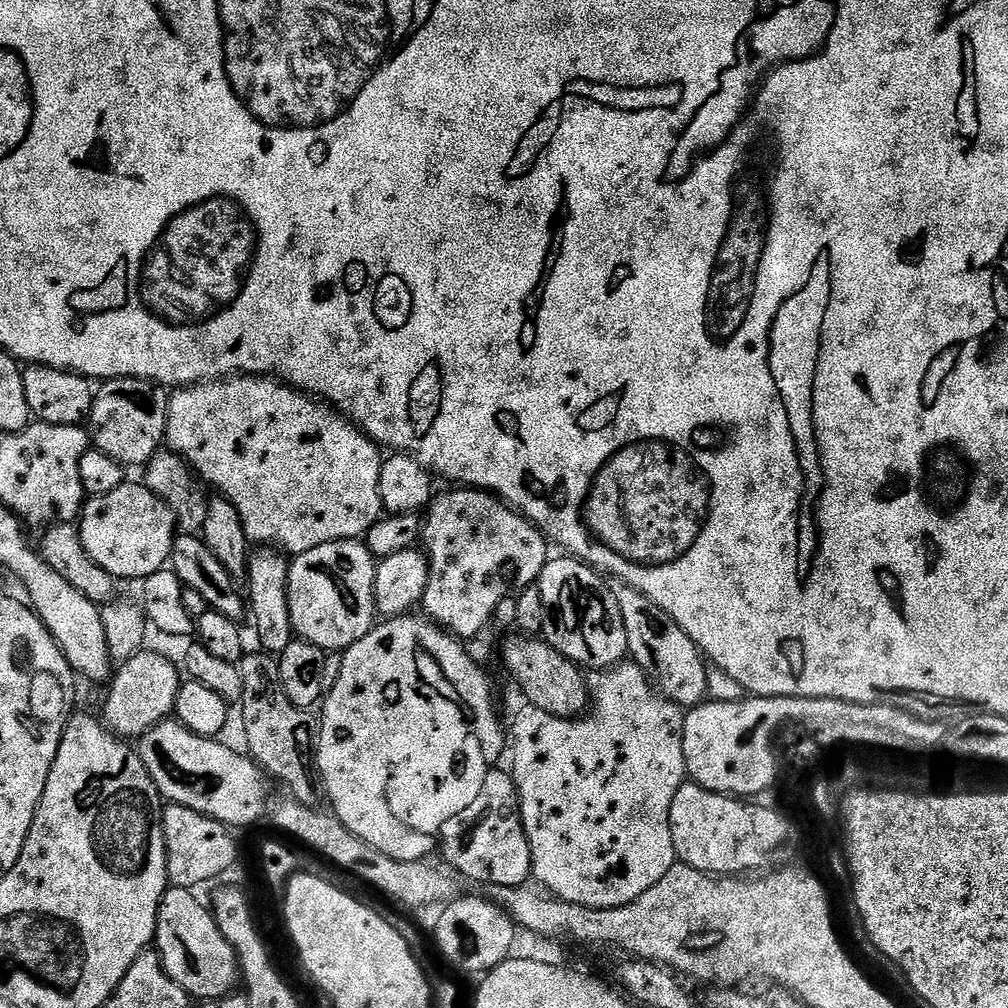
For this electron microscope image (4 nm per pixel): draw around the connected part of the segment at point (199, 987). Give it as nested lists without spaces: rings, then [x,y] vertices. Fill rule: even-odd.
[[[169,887],[160,904],[156,923],[155,951],[159,952],[168,977],[184,987],[189,997],[196,996],[201,1002],[222,1000],[241,987],[242,971],[240,959],[234,946],[222,934],[216,924],[216,917],[207,903],[196,897],[195,891],[187,888]]]

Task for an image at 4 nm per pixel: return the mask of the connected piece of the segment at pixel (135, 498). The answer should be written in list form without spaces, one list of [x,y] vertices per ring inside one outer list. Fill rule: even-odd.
[[[126,482],[110,494],[91,497],[82,509],[78,527],[90,556],[120,582],[142,582],[165,567],[171,561],[178,535],[176,513],[142,482]]]

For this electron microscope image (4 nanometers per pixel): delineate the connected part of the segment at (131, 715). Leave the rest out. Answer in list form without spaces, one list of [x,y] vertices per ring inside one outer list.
[[[141,650],[136,656],[131,656],[119,665],[118,671],[113,675],[110,681],[110,687],[107,689],[108,701],[104,704],[104,716],[102,720],[107,727],[111,728],[117,736],[121,738],[139,738],[145,736],[150,728],[160,724],[163,720],[169,719],[176,711],[176,699],[182,685],[182,672],[179,667],[176,668],[164,656],[159,656],[156,652]]]

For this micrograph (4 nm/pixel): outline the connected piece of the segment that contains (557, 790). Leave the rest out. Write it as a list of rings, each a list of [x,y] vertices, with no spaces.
[[[621,662],[607,670],[601,671],[600,676],[590,688],[590,711],[570,720],[563,720],[557,716],[546,714],[542,710],[531,706],[524,709],[516,716],[512,728],[510,724],[510,756],[512,752],[512,768],[510,775],[516,782],[516,789],[520,794],[520,813],[524,822],[524,829],[528,835],[532,850],[532,874],[537,885],[545,884],[551,895],[566,902],[578,902],[578,906],[591,908],[613,908],[626,906],[634,902],[650,886],[662,882],[662,874],[670,870],[677,863],[674,850],[674,838],[670,834],[670,802],[674,802],[674,794],[688,776],[688,767],[684,757],[684,718],[685,709],[673,700],[666,700],[659,695],[647,674],[634,662]]]

